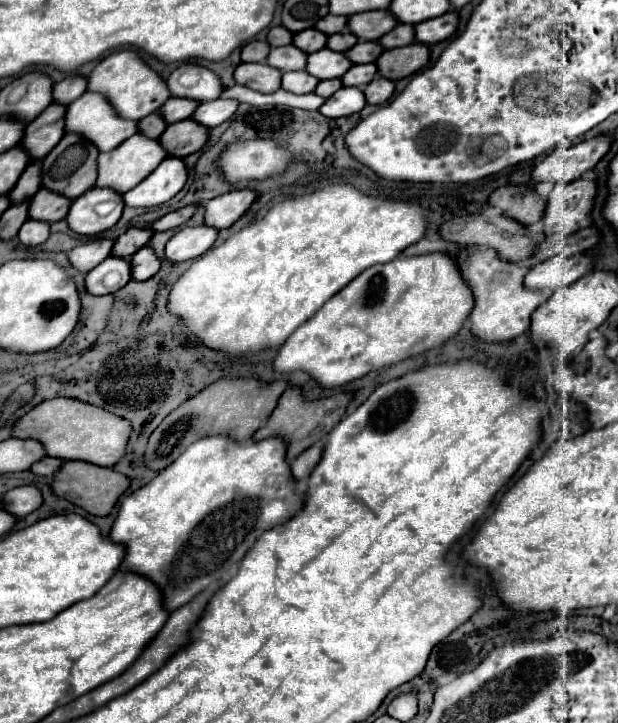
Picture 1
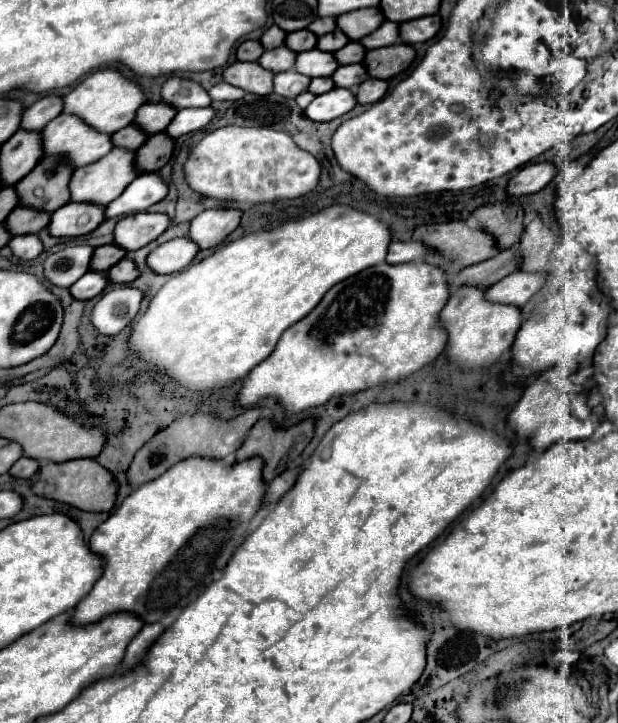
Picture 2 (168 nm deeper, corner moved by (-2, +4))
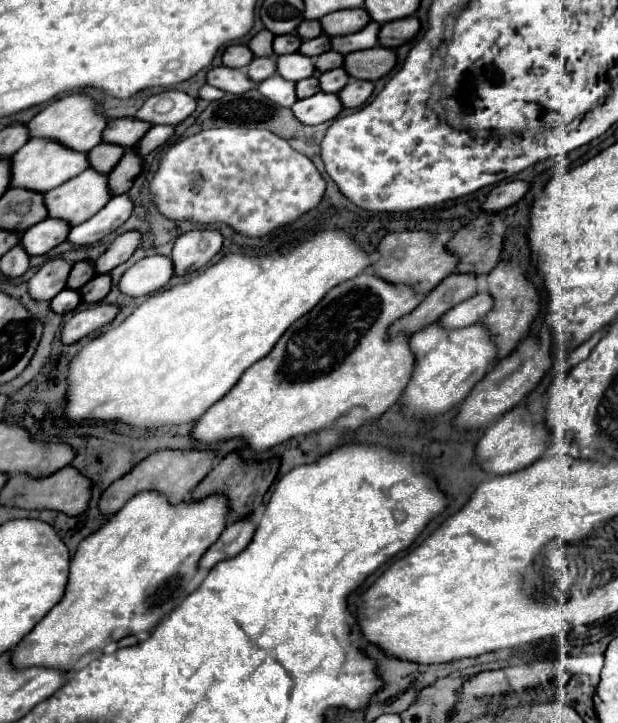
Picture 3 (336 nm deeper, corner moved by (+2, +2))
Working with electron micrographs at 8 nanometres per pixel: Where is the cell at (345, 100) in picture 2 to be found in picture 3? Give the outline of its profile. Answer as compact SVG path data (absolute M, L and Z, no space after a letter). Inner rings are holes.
M319 92L311 98L303 98L303 100L297 100L293 106L291 106L291 112L293 116L301 122L301 124L309 124L309 126L315 126L315 124L323 124L327 120L333 120L339 112L341 112L341 102L337 98L337 94L325 94L325 92Z

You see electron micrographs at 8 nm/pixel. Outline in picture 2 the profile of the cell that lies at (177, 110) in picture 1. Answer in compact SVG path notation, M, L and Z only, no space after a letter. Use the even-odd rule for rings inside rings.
M147 102L139 108L139 116L135 120L135 124L143 126L143 130L147 130L147 134L157 134L163 132L169 122L175 118L177 110L173 106L167 106L163 102Z

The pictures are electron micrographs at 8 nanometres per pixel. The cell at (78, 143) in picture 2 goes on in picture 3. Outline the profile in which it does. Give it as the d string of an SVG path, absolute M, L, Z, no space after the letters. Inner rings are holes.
M35 138L29 140L19 152L11 156L11 184L9 188L27 188L35 192L49 192L55 186L71 180L79 172L87 170L87 156L83 152L71 152L65 146L45 140L45 138Z

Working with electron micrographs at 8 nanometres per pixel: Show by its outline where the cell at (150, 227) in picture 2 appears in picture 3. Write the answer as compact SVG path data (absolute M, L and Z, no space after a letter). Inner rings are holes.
M125 232L121 236L117 236L115 242L107 248L107 252L93 262L95 274L111 272L119 264L127 262L127 258L137 250L139 244L141 244L141 234L139 232Z

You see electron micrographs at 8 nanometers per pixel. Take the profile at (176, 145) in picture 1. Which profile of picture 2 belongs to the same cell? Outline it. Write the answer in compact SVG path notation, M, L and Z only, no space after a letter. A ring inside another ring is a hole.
M159 132L147 138L147 142L137 150L137 168L141 172L151 172L163 168L175 148L175 140L167 132Z

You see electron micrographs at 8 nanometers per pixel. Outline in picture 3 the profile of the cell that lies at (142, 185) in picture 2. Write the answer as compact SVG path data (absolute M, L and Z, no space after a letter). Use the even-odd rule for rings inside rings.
M127 194L123 196L113 196L103 210L99 210L93 218L89 218L87 222L73 226L69 230L67 240L75 246L89 246L95 244L99 240L103 240L107 234L115 232L133 212L133 202L129 200Z

